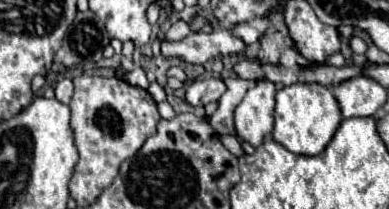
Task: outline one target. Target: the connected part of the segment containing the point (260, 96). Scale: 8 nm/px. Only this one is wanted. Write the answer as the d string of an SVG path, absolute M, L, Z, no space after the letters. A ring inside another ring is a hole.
M258 81L248 89L246 97L234 111L236 137L252 147L258 147L266 135L274 129L274 95L276 85L268 81Z

